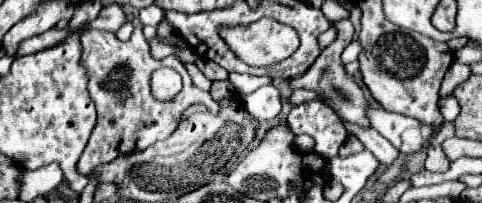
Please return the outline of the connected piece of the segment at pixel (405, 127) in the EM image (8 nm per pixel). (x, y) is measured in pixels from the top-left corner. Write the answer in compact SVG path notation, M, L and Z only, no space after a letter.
M369 107L371 127L389 139L403 155L419 151L435 133L435 125L425 125L413 117L389 113L381 107Z

